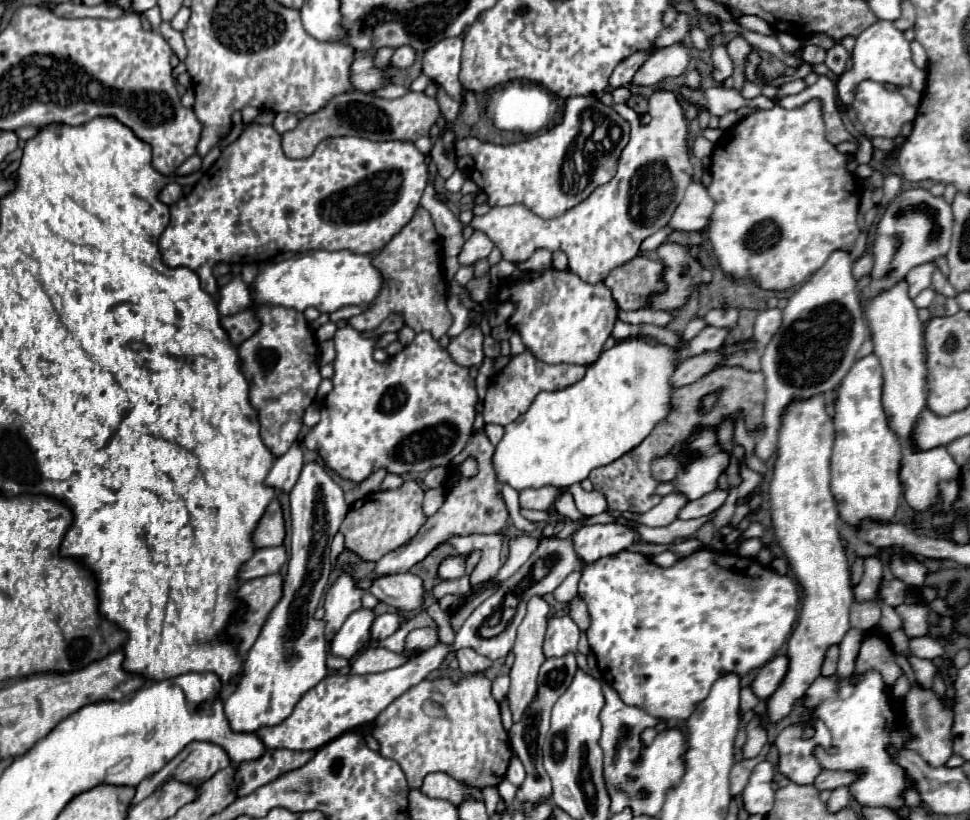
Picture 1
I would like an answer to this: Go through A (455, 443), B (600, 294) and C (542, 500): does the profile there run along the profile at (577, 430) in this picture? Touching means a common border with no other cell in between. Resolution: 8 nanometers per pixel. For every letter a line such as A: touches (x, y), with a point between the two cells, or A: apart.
A: apart
B: touches (596, 359)
C: touches (539, 487)

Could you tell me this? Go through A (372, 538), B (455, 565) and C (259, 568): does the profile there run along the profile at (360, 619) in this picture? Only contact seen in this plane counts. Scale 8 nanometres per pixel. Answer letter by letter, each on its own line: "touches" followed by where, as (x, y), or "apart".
A: apart
B: apart
C: apart

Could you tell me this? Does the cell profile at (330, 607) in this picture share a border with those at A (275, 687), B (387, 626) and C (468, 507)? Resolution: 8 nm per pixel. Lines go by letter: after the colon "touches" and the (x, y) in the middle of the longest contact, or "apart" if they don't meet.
A: touches (323, 632)
B: apart
C: touches (358, 587)

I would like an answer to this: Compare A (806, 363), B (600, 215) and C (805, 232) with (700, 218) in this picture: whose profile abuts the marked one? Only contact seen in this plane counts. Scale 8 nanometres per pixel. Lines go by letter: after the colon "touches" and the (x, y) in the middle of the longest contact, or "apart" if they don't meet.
A: apart
B: touches (679, 203)
C: touches (712, 208)

